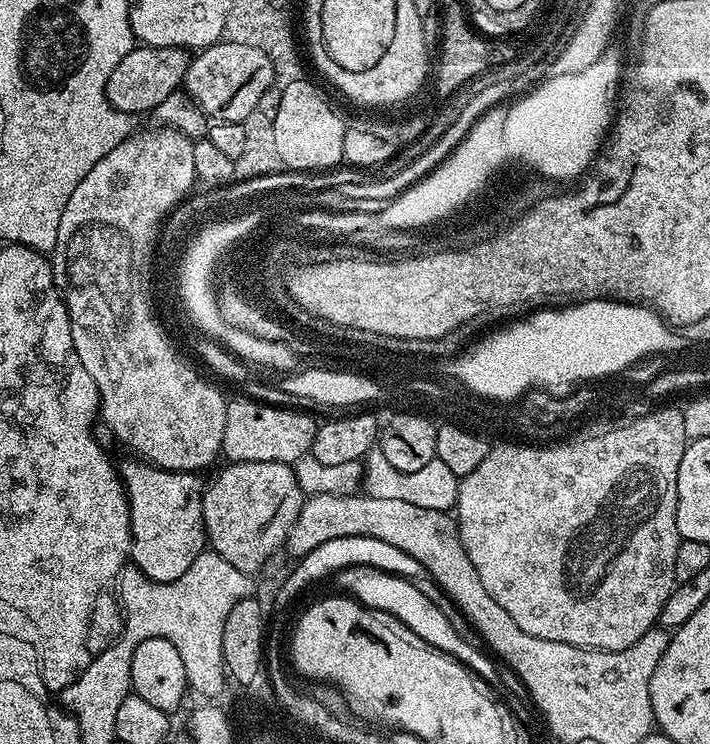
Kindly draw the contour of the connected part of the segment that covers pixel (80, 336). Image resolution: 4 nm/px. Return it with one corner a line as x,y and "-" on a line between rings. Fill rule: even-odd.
161,127
160,132
140,132
130,135
123,140
106,158
94,162
94,170
78,182
74,194
70,194
70,202
66,202
66,210
62,210
62,222
58,222
58,238
50,253
52,265
52,277
56,283
56,289
64,300
68,311
68,322
72,326
72,341
74,350
78,350
78,358
82,358
82,366
94,378
94,386
100,395
99,419
108,427
109,432
117,441
121,440
128,448
133,448
137,457
143,458
147,463
154,464
158,468
164,468
168,472
194,472
199,473
200,468
208,468
222,452
222,438
226,430
226,410
228,400
208,380
203,380
182,357
176,353
176,348
164,337
165,329
157,323
152,323
149,315
148,303
154,297
152,290
152,258
157,251
157,237
161,232
161,224
167,218
168,213
176,207
176,204
184,200
193,191
192,184
197,183
194,170
194,143
187,140
181,132
172,128

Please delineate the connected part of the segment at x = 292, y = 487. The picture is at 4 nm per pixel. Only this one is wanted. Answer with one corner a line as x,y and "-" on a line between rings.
228,462
225,468
213,478
207,481
204,489
204,530
206,533
207,543
210,545
211,551
217,552
222,558
226,558
226,562
230,562
230,566
238,566
238,570
249,574
256,574
256,571
275,554
276,551
283,549
288,542
288,535
294,526
294,522
298,518
298,514
302,510
306,495
299,485
296,477
296,469
293,465
283,464
282,462

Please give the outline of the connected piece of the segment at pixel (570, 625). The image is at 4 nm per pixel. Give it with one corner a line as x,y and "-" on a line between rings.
679,407
660,408
657,412
656,409
650,410
645,418
641,419
639,424
635,424
631,428
624,428
624,431
613,432
612,435
604,436
604,439
588,441
585,444
575,444
572,440
568,440
564,444
550,448
535,448
532,442
526,442
530,444
497,443
495,446
489,447
486,458
482,458
482,462
477,468
470,470
470,474
460,477
460,489
458,490
458,498
456,499
454,509
454,520
458,525
458,535
464,547
464,553
470,558
470,562
474,562
474,570
478,570
478,578
482,578
482,586
486,586
490,598
494,598
494,602
498,602
498,606
502,606
502,610
506,610
506,614
510,614
510,618
514,618
514,623
518,625
518,630
526,630
526,634
534,634
534,638
546,638
550,642
566,642
570,646
589,648
590,650
598,650
599,652
617,652
618,650
626,650
626,646
634,646
634,642
638,642
638,638
642,638
642,634
646,634
652,628
657,627
662,610
666,606
673,588
677,585
675,578
675,555
678,553
678,546
681,541
678,522
676,521
678,466
682,462
682,454
686,450
688,441
683,411

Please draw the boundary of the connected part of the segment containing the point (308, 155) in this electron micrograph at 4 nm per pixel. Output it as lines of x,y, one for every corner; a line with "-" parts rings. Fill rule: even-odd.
292,80
283,85
278,116
272,121
274,145
281,165
288,170
332,170
344,160
343,138
346,124
328,105
328,100
308,80

